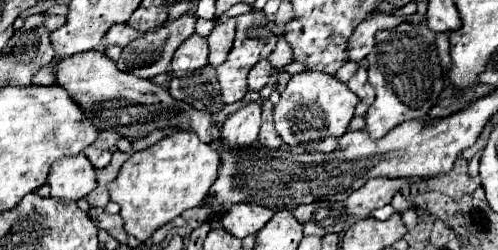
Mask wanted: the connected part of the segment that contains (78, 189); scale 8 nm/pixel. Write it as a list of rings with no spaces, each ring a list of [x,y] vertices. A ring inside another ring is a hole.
[[[81,153],[77,157],[63,157],[61,161],[55,161],[47,183],[53,199],[77,201],[97,187],[97,175],[93,165],[89,165],[89,159]]]

